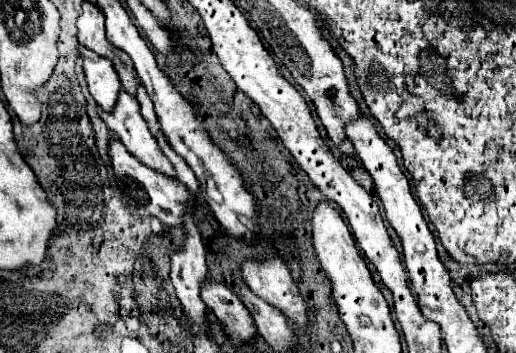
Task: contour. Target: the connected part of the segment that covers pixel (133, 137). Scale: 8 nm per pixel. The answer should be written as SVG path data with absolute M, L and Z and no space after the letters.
M122 89L116 101L116 109L112 109L112 113L104 113L98 107L98 115L136 159L140 159L144 165L150 165L156 171L174 177L174 169L170 161L160 151L154 135L150 133L146 121L140 115L136 97L124 93Z

